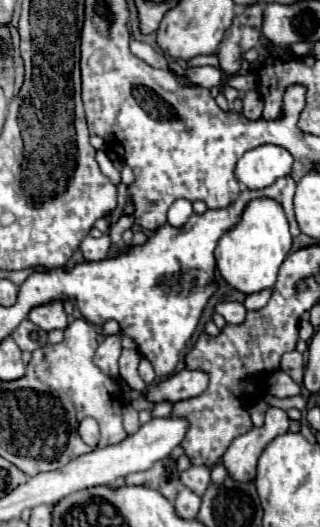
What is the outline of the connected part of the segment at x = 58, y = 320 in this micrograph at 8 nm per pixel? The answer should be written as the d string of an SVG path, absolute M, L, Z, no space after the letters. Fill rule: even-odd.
M54 301L52 305L42 305L40 309L32 309L28 319L38 325L40 329L66 329L68 327L68 317L62 309L60 301Z

